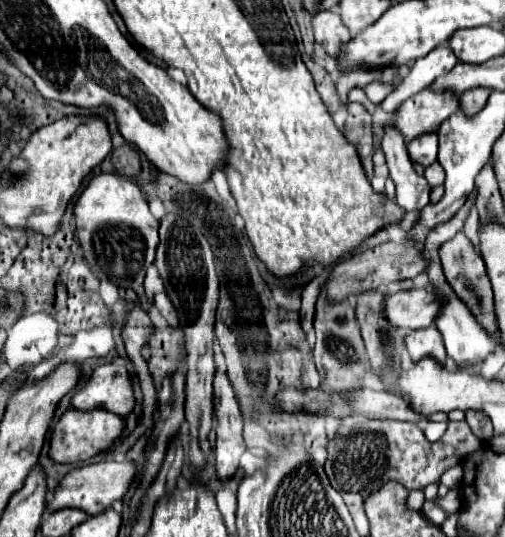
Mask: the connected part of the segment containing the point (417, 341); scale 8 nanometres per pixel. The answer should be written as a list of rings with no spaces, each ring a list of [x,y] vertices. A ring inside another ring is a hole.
[[[435,325],[431,327],[423,327],[419,331],[411,331],[407,337],[405,337],[405,345],[411,353],[411,359],[413,361],[419,361],[421,357],[425,355],[431,355],[433,359],[437,359],[441,365],[445,365],[445,347],[443,347],[443,339],[441,339],[441,333],[437,331]]]

